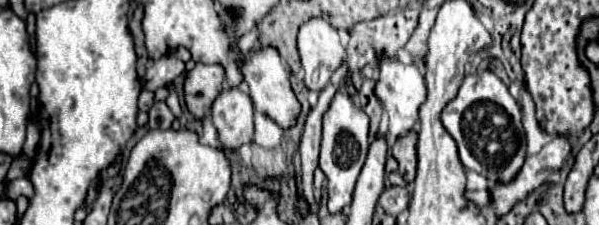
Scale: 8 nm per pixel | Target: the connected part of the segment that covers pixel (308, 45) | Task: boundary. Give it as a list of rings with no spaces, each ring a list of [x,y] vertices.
[[[312,18],[298,32],[298,50],[308,90],[324,90],[332,72],[344,62],[346,52],[338,32],[322,18]]]

